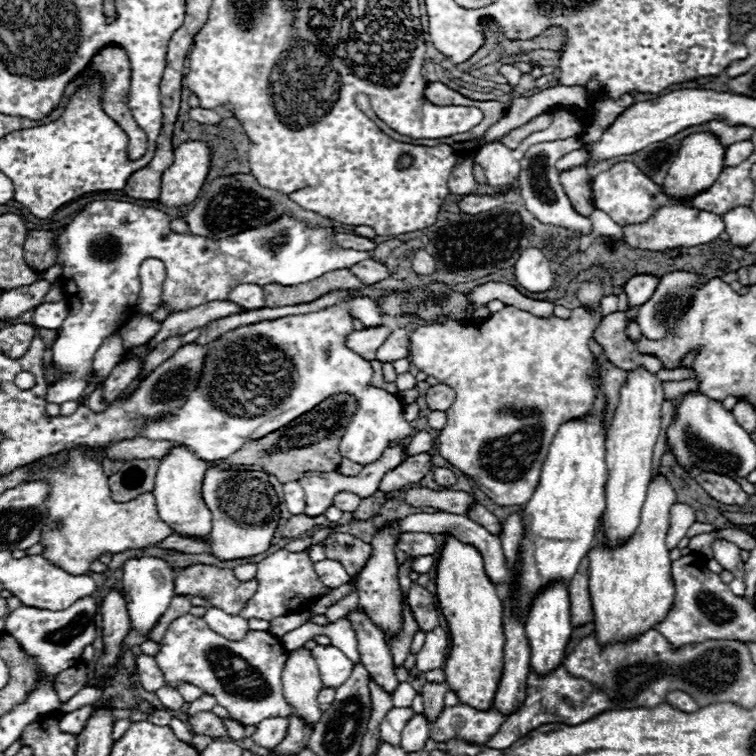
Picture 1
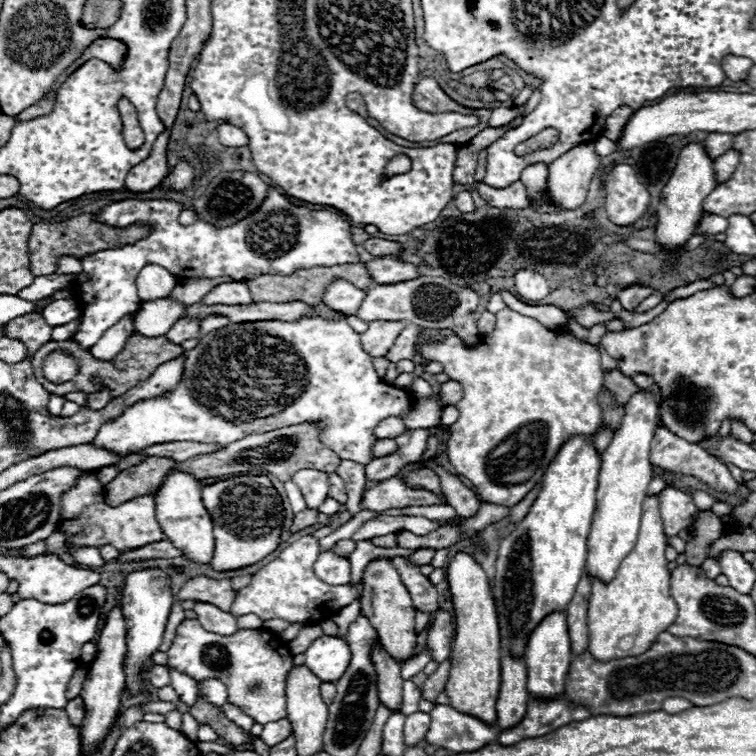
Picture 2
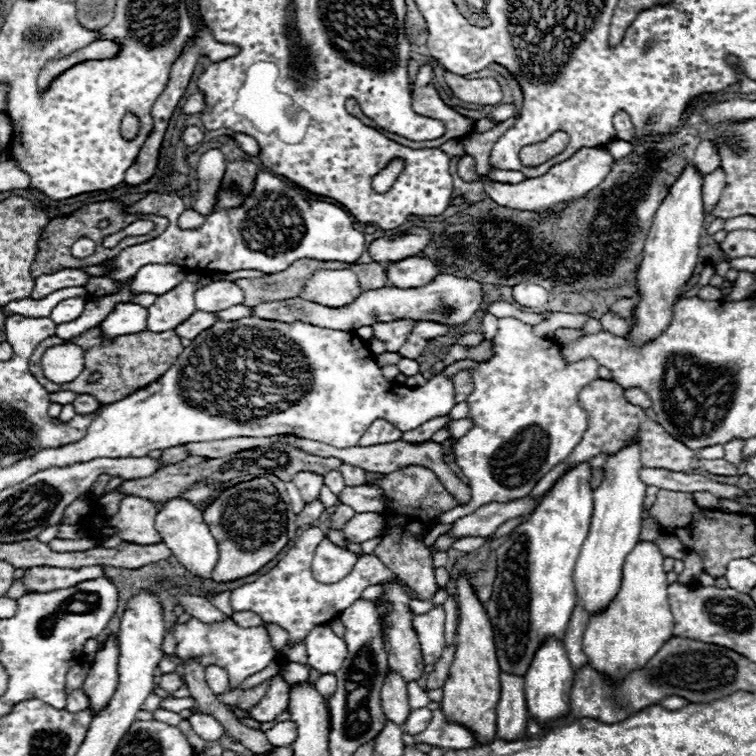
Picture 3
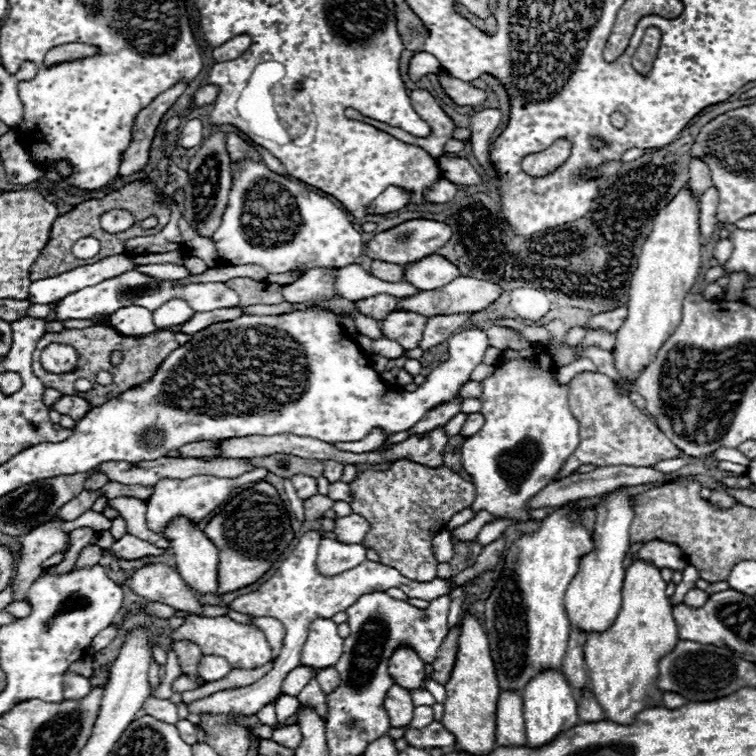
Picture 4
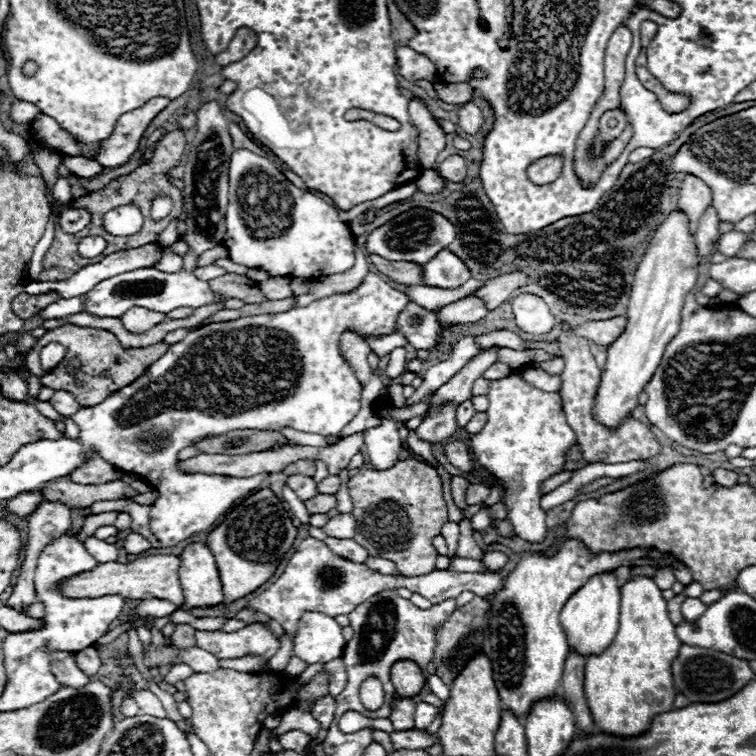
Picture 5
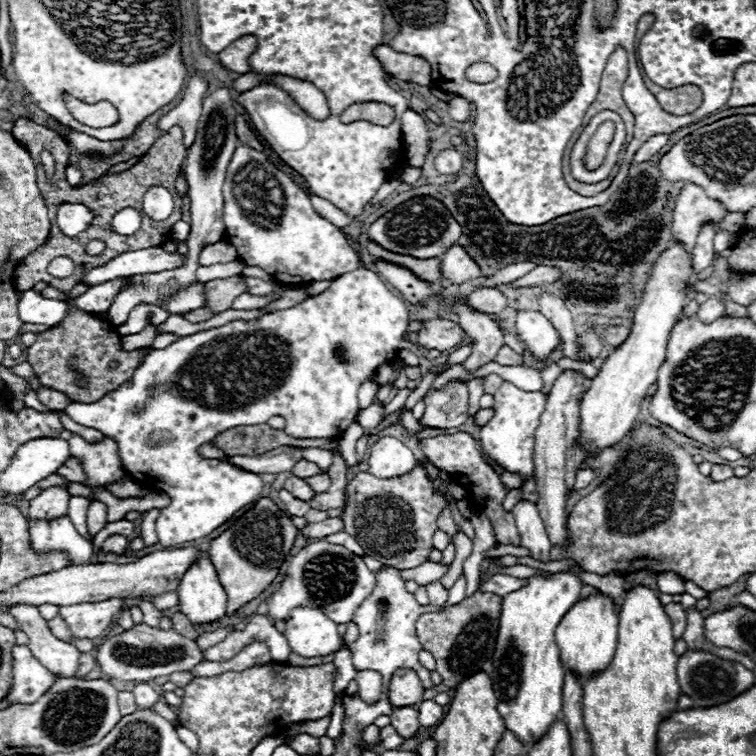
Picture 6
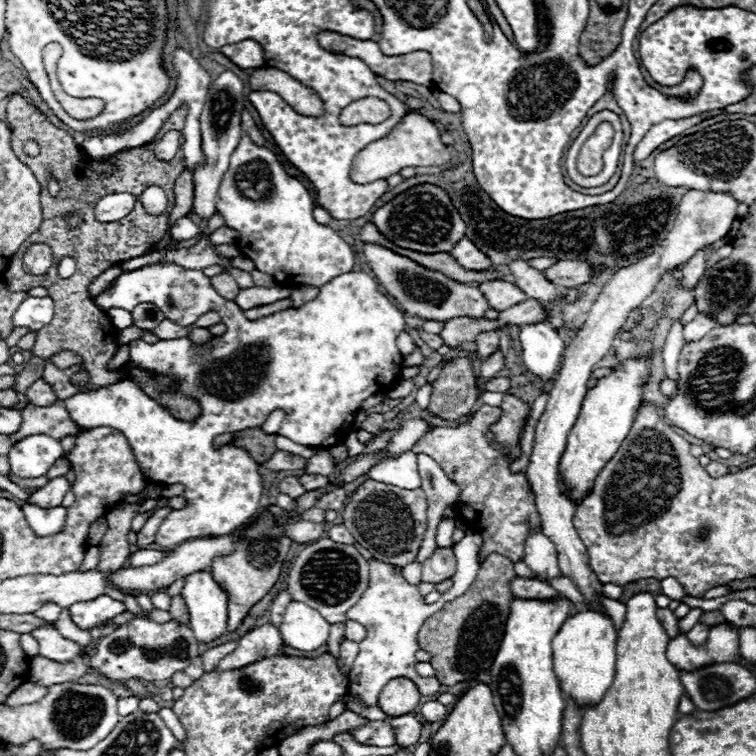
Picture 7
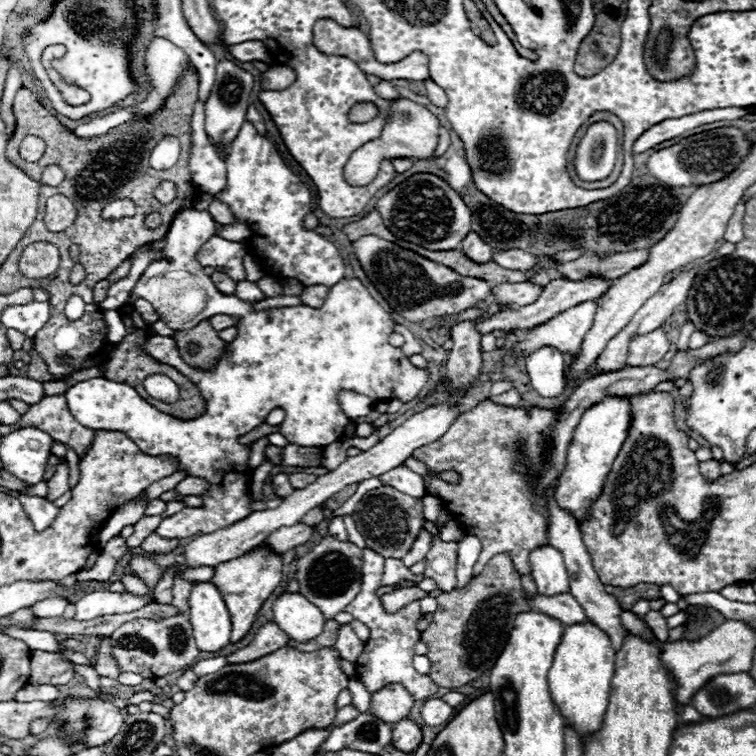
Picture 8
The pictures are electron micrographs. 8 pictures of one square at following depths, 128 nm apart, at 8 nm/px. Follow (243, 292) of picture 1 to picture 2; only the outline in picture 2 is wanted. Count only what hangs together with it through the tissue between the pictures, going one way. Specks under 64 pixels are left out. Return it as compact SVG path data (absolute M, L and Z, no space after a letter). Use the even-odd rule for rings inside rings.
M224 282L214 286L204 298L204 304L252 304L252 294L246 282Z

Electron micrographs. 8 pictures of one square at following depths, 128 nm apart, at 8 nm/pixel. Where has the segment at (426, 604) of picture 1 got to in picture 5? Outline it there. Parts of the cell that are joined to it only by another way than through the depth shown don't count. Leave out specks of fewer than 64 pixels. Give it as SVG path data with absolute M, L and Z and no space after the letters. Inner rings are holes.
M412 458L400 460L390 470L360 468L360 472L348 480L348 492L354 504L352 514L358 522L354 540L364 546L370 556L392 560L404 576L422 576L434 570L434 564L428 564L428 556L438 556L432 538L438 536L442 524L448 522L442 480L434 468ZM468 484L464 500L466 500L466 504L478 504L478 502L486 500L488 494L490 494L490 488L486 484Z

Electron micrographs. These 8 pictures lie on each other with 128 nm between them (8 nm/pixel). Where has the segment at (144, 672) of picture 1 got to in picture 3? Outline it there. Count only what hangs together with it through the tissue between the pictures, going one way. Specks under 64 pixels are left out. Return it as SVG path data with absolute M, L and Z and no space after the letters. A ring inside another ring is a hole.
M164 674L158 686L167 692L173 693L180 688L180 684L182 684L182 680L180 680L178 674Z

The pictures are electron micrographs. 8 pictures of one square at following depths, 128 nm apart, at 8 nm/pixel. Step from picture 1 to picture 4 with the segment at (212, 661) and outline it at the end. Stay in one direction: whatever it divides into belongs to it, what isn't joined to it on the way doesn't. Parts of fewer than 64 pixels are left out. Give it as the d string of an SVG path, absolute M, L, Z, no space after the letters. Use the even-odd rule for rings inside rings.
M188 616L186 622L170 634L172 640L188 640L204 652L204 656L222 656L228 660L232 668L242 668L242 670L252 670L258 666L264 666L272 662L272 648L264 636L264 632L256 626L244 626L234 622L228 616L218 616L218 618L200 618L200 616ZM274 700L270 704L266 704L262 710L260 710L260 716L262 724L268 724L268 726L274 726L276 724L276 712L274 712Z

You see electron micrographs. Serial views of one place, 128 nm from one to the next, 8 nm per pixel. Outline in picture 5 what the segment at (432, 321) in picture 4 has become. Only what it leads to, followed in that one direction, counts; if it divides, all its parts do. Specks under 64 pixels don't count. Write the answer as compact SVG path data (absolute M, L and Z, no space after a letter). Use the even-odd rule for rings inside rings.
M464 298L458 300L454 304L444 306L442 310L436 312L438 316L438 324L442 328L442 332L446 332L450 326L454 324L468 324L468 322L478 322L480 318L484 318L488 314L486 306L482 300L476 298Z

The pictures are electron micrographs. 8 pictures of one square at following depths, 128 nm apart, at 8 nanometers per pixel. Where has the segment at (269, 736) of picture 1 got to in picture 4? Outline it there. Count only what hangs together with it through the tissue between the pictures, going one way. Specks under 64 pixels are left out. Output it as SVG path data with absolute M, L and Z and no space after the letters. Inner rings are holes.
M298 724L282 726L282 728L272 732L272 740L276 740L276 744L280 744L284 748L296 748L300 744L300 740L302 740L302 734L300 734Z

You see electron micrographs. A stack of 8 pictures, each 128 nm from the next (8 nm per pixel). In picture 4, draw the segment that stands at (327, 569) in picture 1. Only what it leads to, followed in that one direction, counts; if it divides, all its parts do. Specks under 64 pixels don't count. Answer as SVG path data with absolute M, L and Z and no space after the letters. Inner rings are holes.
M330 538L320 540L316 568L324 576L336 576L354 568L356 564L366 560L366 550L362 544L342 544Z

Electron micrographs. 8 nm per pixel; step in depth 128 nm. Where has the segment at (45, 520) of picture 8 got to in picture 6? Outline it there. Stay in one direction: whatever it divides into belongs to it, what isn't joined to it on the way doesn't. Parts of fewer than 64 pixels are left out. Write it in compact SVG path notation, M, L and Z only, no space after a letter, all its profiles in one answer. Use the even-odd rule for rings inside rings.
M66 516L52 522L30 520L30 542L38 554L64 552L70 565L89 564L92 558L92 544L76 532Z

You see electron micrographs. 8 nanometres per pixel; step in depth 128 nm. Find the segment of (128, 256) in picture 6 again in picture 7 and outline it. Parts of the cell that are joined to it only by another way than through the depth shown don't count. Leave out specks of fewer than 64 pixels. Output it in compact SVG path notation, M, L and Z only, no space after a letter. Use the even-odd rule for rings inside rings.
M208 238L200 240L198 244L194 244L192 248L184 248L184 250L150 250L144 252L136 258L128 258L124 262L118 262L118 266L124 272L132 272L150 264L178 264L182 268L190 268L190 270L202 270L206 266L212 264L228 264L226 258L218 258L214 254L214 246L208 246Z

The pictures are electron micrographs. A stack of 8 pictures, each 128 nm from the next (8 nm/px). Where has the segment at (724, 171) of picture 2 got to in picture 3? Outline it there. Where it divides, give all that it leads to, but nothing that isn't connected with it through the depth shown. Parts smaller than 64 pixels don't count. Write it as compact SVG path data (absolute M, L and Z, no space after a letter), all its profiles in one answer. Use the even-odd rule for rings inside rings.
M718 166L714 172L704 176L704 184L702 184L702 200L704 200L704 208L706 214L712 212L712 208L716 206L716 200L720 198L720 192L726 184L726 174L722 170L722 166Z

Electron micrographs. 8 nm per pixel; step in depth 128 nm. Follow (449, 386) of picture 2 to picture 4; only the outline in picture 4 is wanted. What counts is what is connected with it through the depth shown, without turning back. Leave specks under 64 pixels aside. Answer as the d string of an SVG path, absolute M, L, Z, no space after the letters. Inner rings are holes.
M468 380L468 382L462 386L462 390L460 390L460 398L478 398L480 392L482 392L480 382L476 382L476 380Z

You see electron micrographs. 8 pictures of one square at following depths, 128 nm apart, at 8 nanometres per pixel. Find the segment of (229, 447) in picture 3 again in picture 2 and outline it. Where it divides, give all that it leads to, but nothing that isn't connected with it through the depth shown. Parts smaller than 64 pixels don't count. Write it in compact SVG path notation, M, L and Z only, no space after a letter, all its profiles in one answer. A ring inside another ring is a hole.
M166 442L166 444L154 444L154 446L148 446L148 448L142 448L138 450L136 454L142 454L142 456L166 456L174 462L184 462L192 456L198 456L198 454L210 454L210 452L216 452L220 450L218 446L212 446L212 444L198 444L198 442Z

